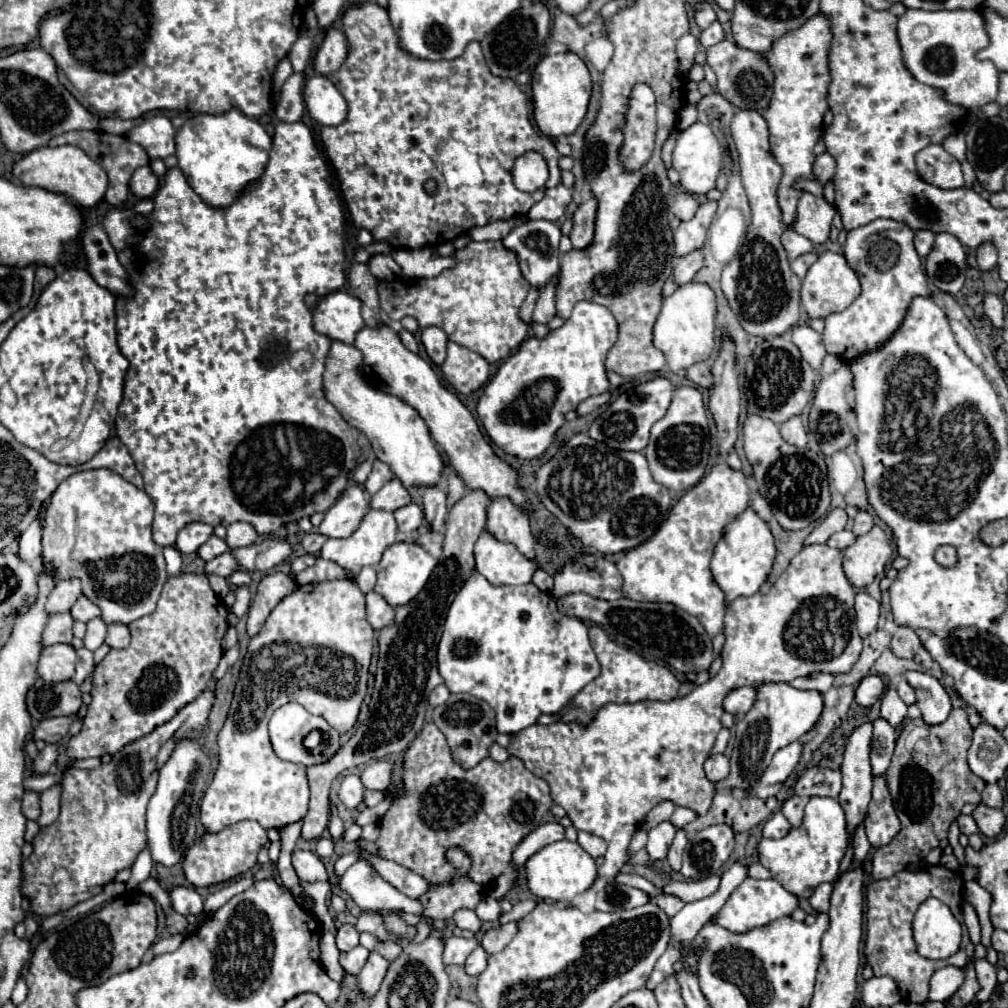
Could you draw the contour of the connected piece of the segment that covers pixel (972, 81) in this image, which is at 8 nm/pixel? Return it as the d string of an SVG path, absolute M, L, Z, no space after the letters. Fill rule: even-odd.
M907 10L897 22L897 36L903 62L915 80L943 92L943 100L969 112L969 122L977 120L981 106L995 102L999 70L991 60L977 60L975 54L987 46L989 38L979 10Z

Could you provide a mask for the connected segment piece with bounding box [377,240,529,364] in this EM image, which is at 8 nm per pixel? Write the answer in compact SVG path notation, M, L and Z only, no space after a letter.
M471 240L465 248L455 250L453 256L455 266L435 278L377 280L381 310L385 310L391 320L413 316L421 328L441 328L449 340L477 352L489 364L509 358L529 336L529 324L519 318L519 308L529 292L529 284L519 270L517 256L507 250L501 240Z

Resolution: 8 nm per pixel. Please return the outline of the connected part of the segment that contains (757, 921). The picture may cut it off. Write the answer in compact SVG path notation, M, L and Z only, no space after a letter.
M745 878L727 898L727 902L721 906L721 910L713 916L713 922L727 928L729 932L735 934L743 934L749 932L753 928L763 928L771 922L775 922L777 918L783 916L791 916L793 910L799 906L797 896L787 892L777 880L755 880L755 878Z

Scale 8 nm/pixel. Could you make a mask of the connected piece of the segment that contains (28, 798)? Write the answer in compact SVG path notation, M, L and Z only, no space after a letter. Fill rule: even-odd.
M27 792L25 798L23 798L23 814L29 818L29 820L37 820L39 814L41 814L41 808L39 808L39 794L35 792Z

